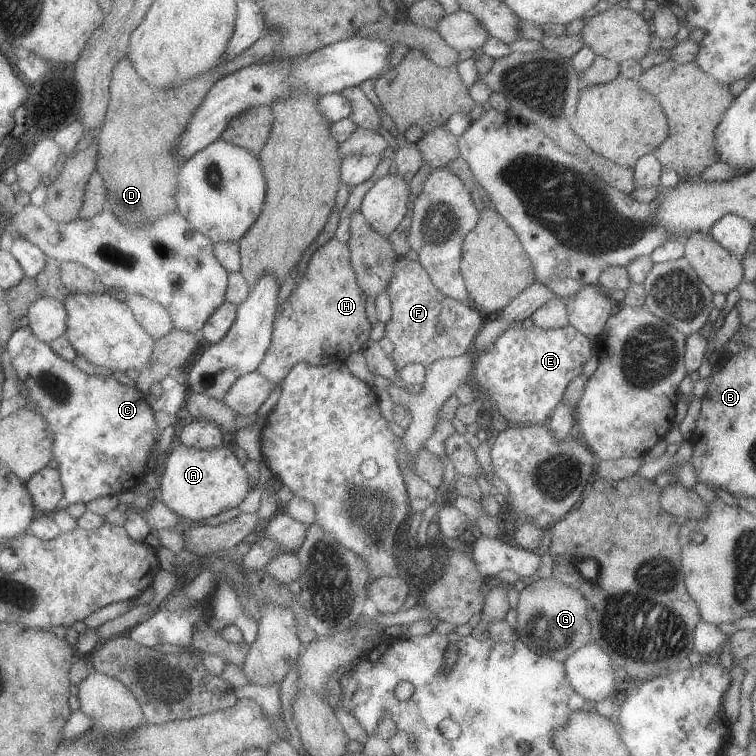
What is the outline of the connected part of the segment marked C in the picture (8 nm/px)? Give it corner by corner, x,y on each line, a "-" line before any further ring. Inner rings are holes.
29,324
12,333
6,352
17,377
28,387
31,405
47,418
51,434
55,434
55,459
62,472
64,504
83,502
86,505
96,498
133,491
144,484
150,471
151,450
157,444
160,429
155,420
155,410
137,385
126,386
111,376
86,374
73,362
57,354
50,343
39,339

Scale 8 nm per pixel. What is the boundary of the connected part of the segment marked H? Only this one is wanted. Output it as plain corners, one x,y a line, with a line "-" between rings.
333,237
312,254
302,281
285,301
282,313
276,316
273,344
258,371
267,380
281,383
299,362
311,362
315,366
321,366
335,360
345,362
353,352
363,352
365,344
371,338
373,326
368,314
367,299
366,291
358,281
350,245

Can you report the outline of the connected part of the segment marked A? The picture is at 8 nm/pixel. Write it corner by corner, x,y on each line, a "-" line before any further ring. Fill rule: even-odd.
197,418
180,432
180,444
169,453
161,474
158,496
184,520
205,520
219,516
239,504
254,489
245,466
225,443
225,430
212,420

